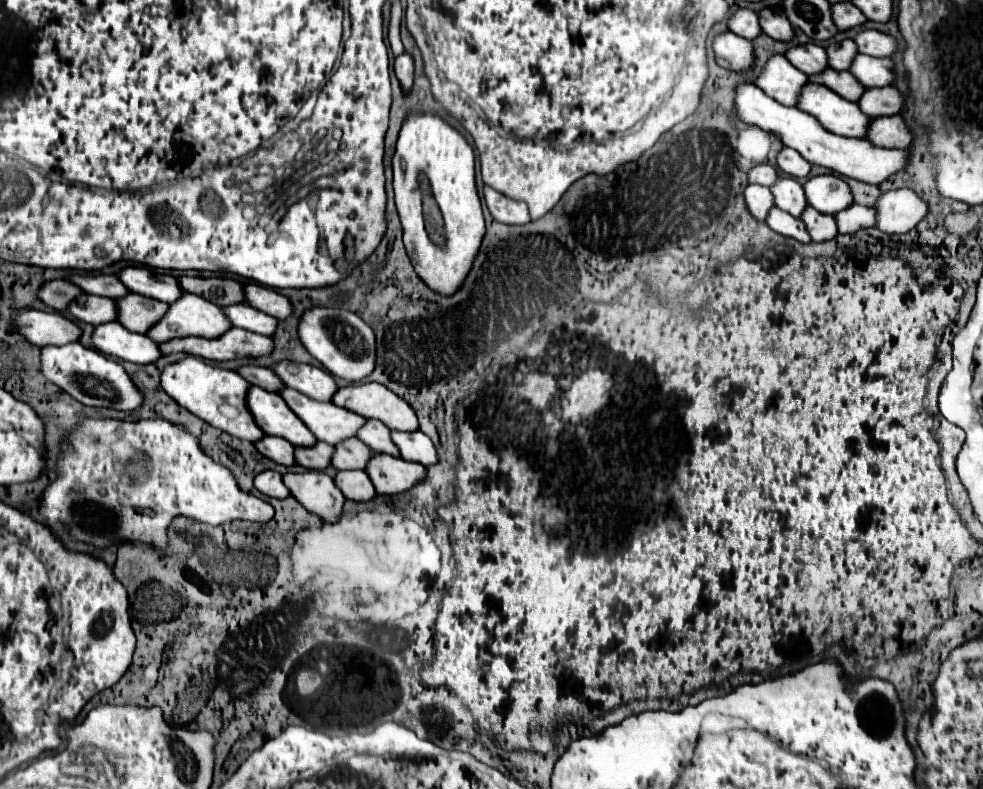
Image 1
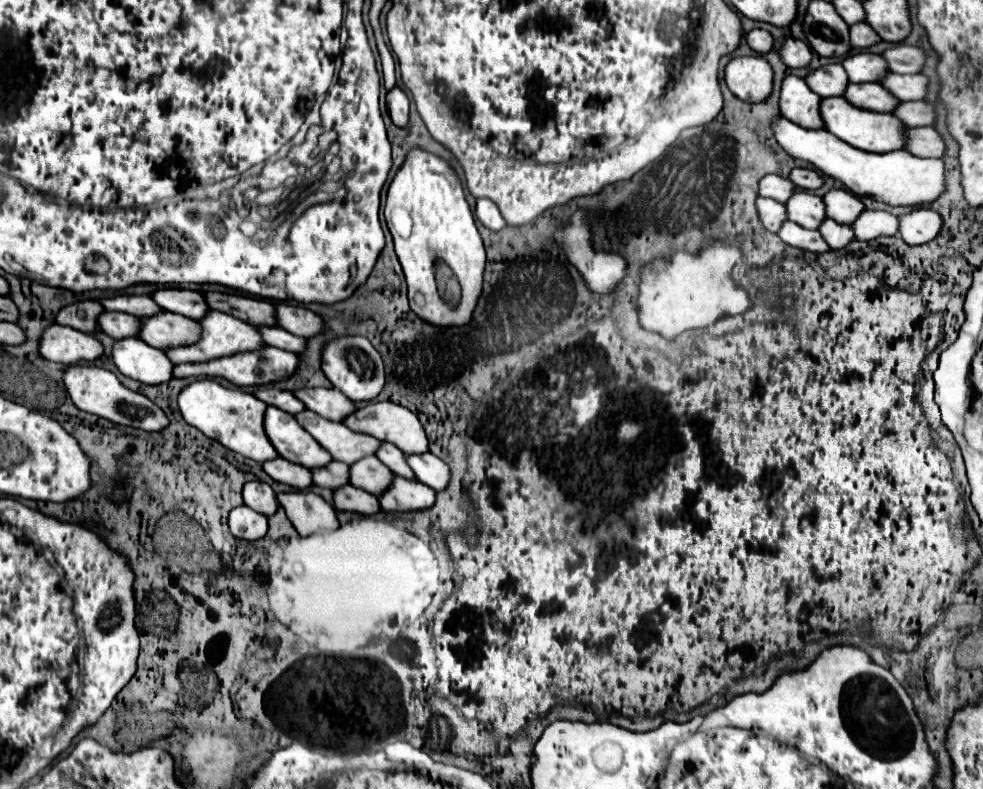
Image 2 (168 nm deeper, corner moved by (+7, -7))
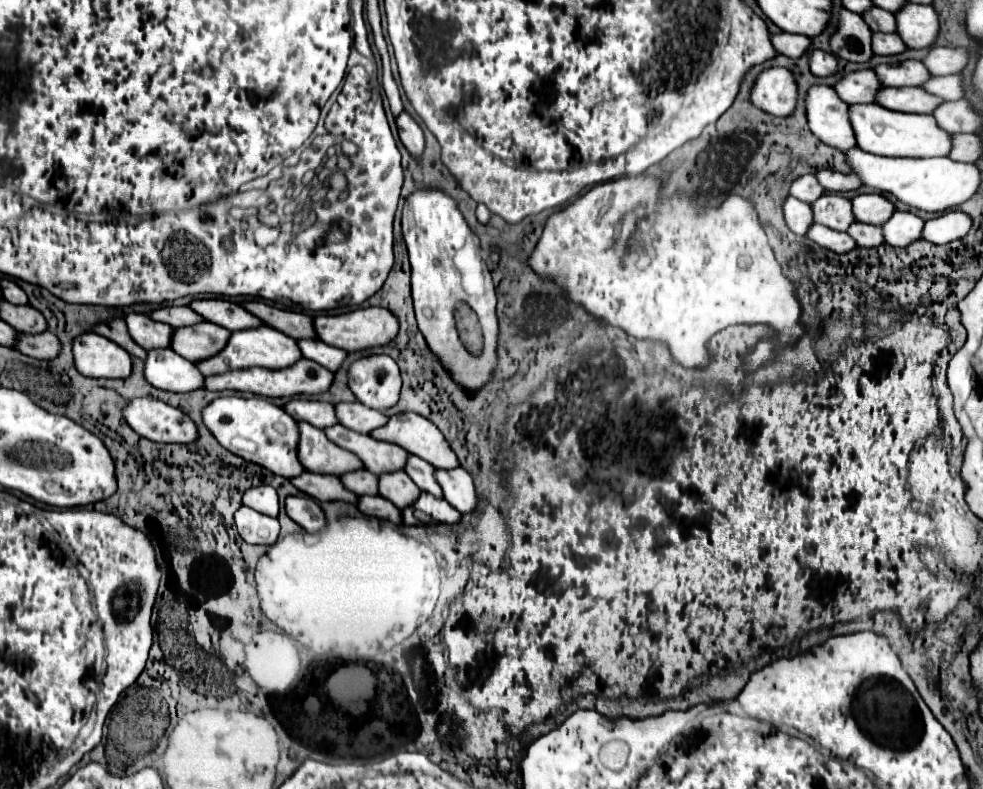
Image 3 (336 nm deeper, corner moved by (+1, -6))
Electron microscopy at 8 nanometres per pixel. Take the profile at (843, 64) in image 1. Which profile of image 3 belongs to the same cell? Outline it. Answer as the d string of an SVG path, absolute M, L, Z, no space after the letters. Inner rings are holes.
M906 60L896 64L882 64L878 68L874 68L874 72L878 74L878 78L882 80L884 86L922 86L924 82L930 80L930 72L922 62L916 60Z

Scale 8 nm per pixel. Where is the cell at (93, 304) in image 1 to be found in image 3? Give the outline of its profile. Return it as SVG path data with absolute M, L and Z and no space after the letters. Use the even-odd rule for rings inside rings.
M130 314L126 316L126 324L130 336L144 348L144 350L158 350L170 348L174 328L162 322L156 322L144 314Z

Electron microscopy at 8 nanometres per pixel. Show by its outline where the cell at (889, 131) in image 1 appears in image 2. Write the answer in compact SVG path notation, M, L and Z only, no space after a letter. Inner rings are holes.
M914 127L904 131L906 145L904 151L916 155L916 157L942 157L944 153L944 141L934 131L934 127Z

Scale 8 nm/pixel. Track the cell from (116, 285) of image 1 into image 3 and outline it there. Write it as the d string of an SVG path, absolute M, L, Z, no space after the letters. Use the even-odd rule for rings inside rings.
M168 306L168 308L160 308L160 310L154 310L150 314L154 320L160 320L160 322L166 322L174 328L180 328L180 326L192 326L196 322L204 322L204 318L194 312L192 308L180 308L180 306Z

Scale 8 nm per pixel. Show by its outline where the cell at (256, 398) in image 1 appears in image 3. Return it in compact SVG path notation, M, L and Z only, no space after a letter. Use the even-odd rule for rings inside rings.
M300 422L298 426L300 426L298 458L308 472L340 476L364 468L358 456L330 442L320 428L314 428L306 422Z

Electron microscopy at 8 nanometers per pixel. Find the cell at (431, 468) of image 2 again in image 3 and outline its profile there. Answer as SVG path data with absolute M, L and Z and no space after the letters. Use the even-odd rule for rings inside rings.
M436 470L438 484L444 490L446 502L450 502L460 514L472 514L478 510L480 498L476 494L472 476L464 470Z

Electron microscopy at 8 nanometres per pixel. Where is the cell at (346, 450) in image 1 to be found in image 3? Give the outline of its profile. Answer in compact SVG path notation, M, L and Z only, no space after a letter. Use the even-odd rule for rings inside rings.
M406 472L382 474L380 476L380 496L390 500L396 508L404 510L420 498L420 488L410 480Z

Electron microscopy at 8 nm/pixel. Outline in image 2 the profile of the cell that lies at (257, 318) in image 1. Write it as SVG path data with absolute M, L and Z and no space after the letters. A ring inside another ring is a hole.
M274 325L274 327L256 327L256 331L260 333L260 337L264 339L266 345L280 347L280 349L292 351L292 353L302 353L306 349L306 339L296 337L288 331L284 331L282 327L278 327L278 325Z

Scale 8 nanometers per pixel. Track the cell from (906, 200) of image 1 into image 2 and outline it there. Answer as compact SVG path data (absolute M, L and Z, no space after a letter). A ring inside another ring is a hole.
M924 207L898 217L898 237L908 245L928 243L938 235L940 227L942 227L940 215Z

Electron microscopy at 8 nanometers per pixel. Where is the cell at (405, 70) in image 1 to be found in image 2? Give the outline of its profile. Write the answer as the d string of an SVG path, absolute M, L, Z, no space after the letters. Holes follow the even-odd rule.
M394 85L394 87L388 91L388 95L386 95L386 105L388 105L388 111L390 111L390 117L392 117L394 125L406 127L410 101L408 101L406 93L404 93L398 85Z

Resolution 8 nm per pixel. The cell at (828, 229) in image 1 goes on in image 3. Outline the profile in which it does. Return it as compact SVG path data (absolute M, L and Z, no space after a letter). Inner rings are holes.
M856 222L854 226L850 226L850 232L848 232L858 246L864 246L864 248L876 248L880 244L884 244L884 234L882 234L882 228L880 226L874 226L874 224L862 224L862 222Z

